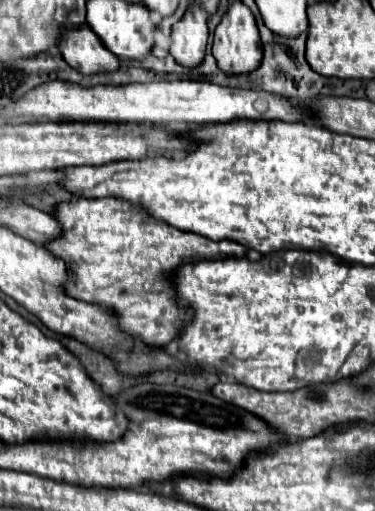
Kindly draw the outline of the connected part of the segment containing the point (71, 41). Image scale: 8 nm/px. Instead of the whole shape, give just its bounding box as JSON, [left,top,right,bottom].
[59,26,119,74]

